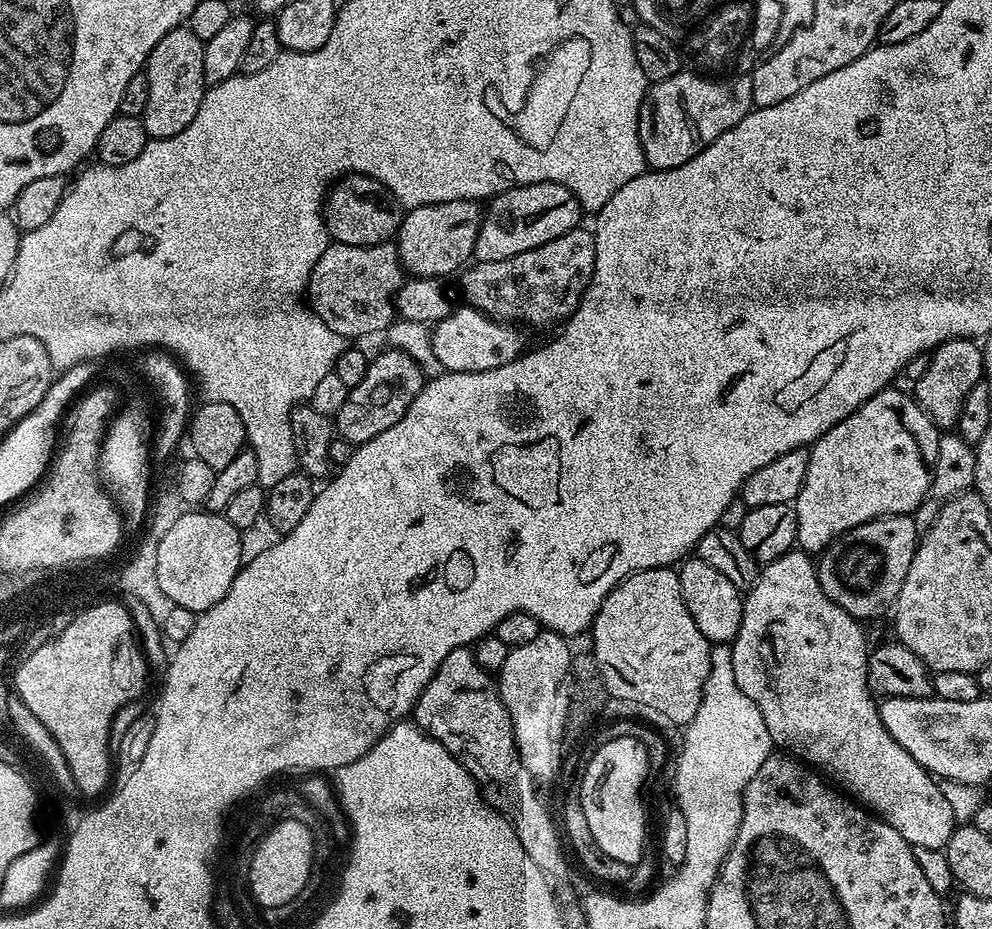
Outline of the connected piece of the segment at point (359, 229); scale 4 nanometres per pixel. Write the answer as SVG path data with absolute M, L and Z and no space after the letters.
M341 176L324 198L324 225L328 227L329 237L337 244L346 246L374 246L389 243L400 231L402 209L396 199L382 187L374 178L369 176Z

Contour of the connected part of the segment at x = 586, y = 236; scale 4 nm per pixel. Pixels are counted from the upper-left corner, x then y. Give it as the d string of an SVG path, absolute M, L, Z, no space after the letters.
M577 226L562 234L562 238L546 242L546 246L526 250L526 254L514 254L514 258L502 258L502 262L469 263L458 276L463 303L501 322L521 320L536 328L559 325L580 304L592 280L595 261L595 235L584 226Z

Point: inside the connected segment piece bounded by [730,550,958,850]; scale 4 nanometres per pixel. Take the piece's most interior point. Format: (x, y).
(800, 658)

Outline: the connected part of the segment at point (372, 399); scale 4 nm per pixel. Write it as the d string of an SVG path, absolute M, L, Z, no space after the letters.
M385 350L381 356L371 357L366 378L358 382L358 386L348 389L346 402L342 402L342 410L334 418L334 432L337 437L354 446L370 442L382 430L390 430L406 410L410 410L410 402L418 398L425 386L426 373L418 362L408 353Z

